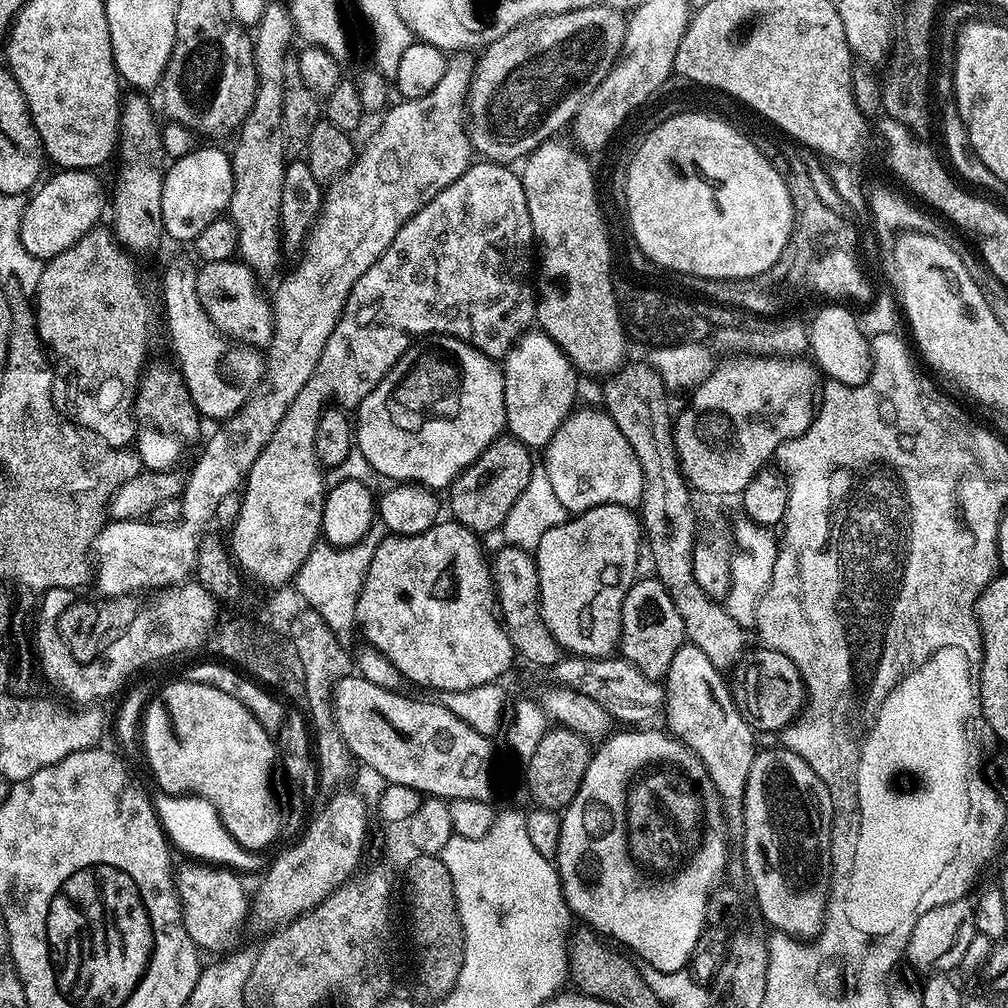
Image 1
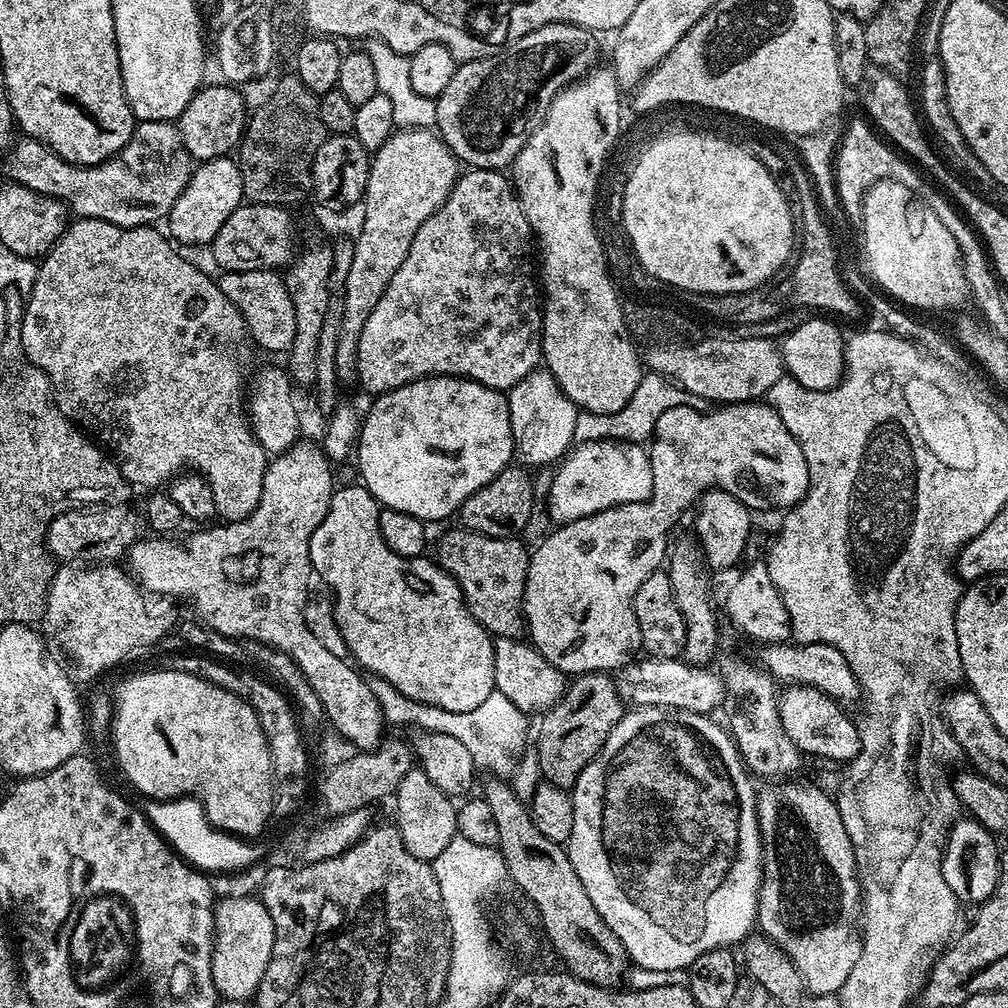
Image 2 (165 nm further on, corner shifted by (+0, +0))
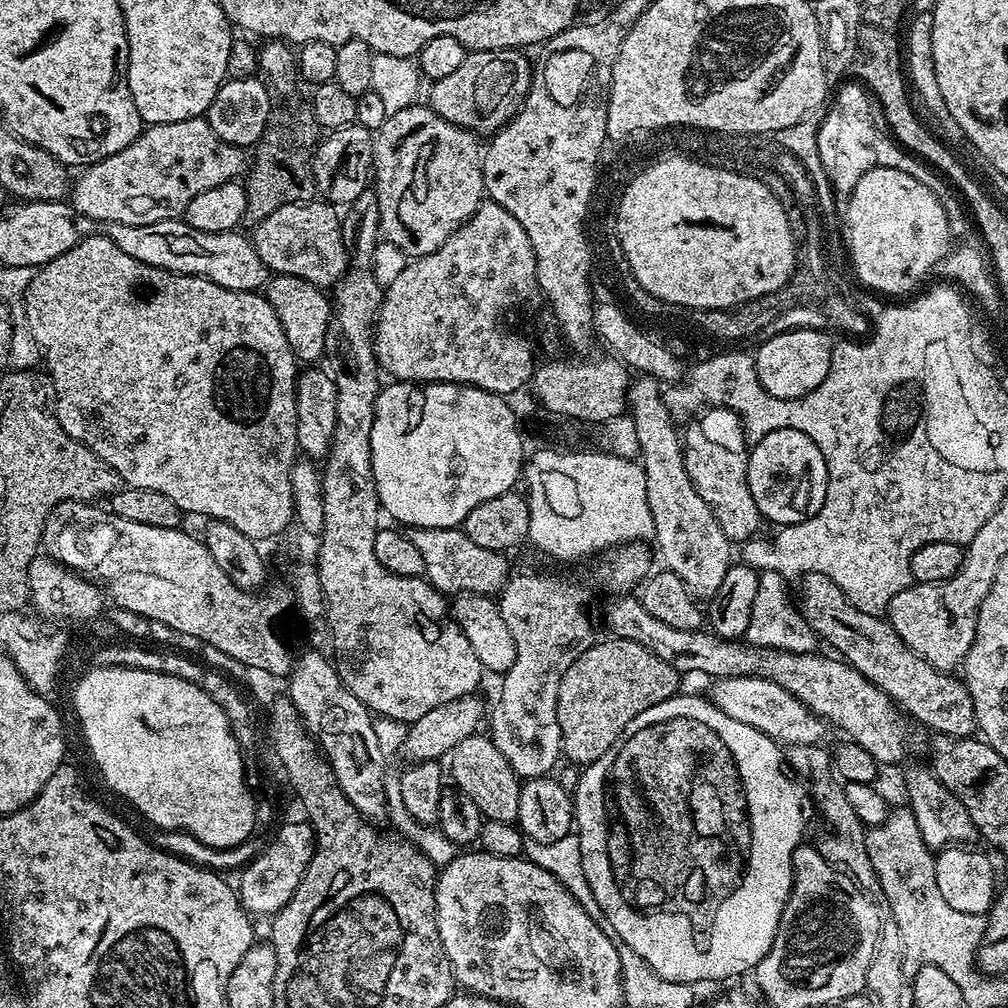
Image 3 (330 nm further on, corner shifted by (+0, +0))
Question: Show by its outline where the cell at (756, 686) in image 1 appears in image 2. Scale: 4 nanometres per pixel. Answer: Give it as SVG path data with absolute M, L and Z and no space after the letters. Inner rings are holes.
M801 684L785 687L778 697L778 710L782 714L782 727L785 728L790 742L794 742L796 749L805 757L817 756L820 760L833 760L834 763L844 766L860 753L862 747L861 729L856 729L855 722L840 709L843 707L837 701L831 700L821 692Z

